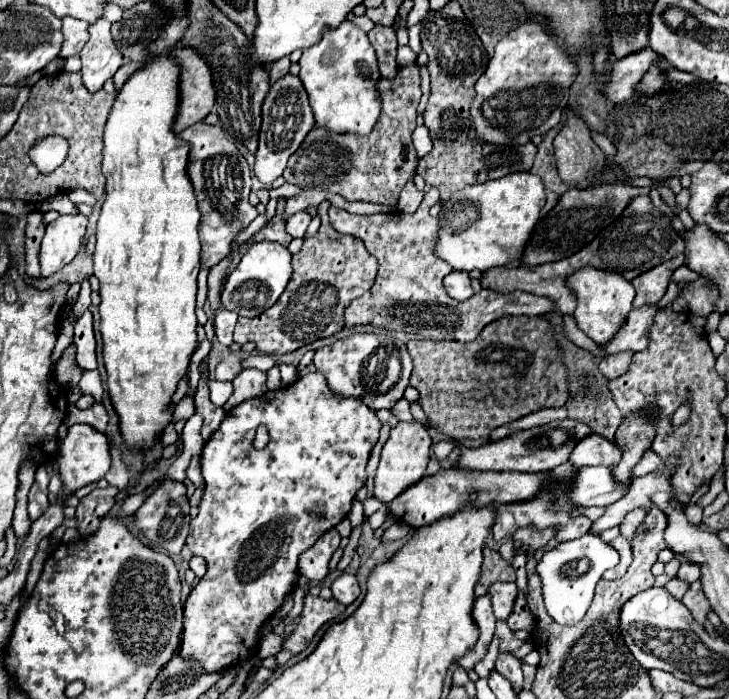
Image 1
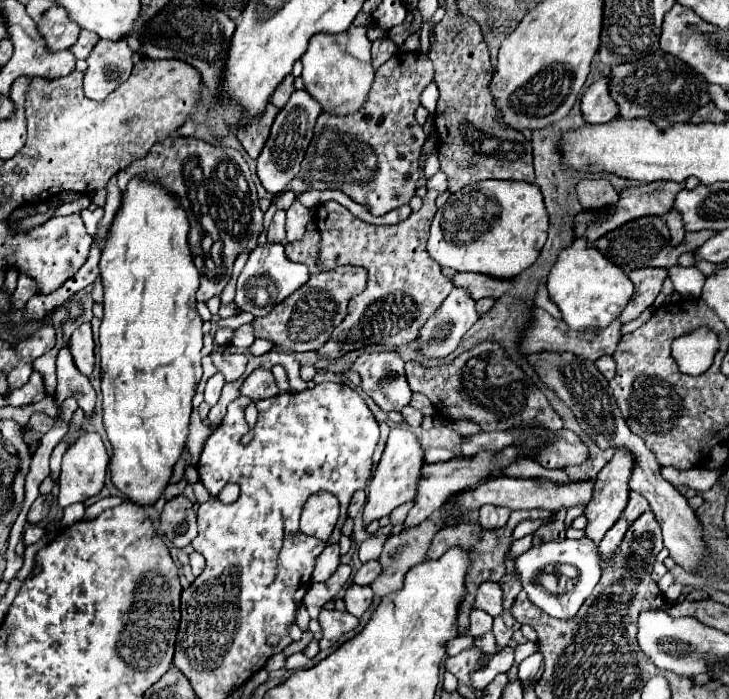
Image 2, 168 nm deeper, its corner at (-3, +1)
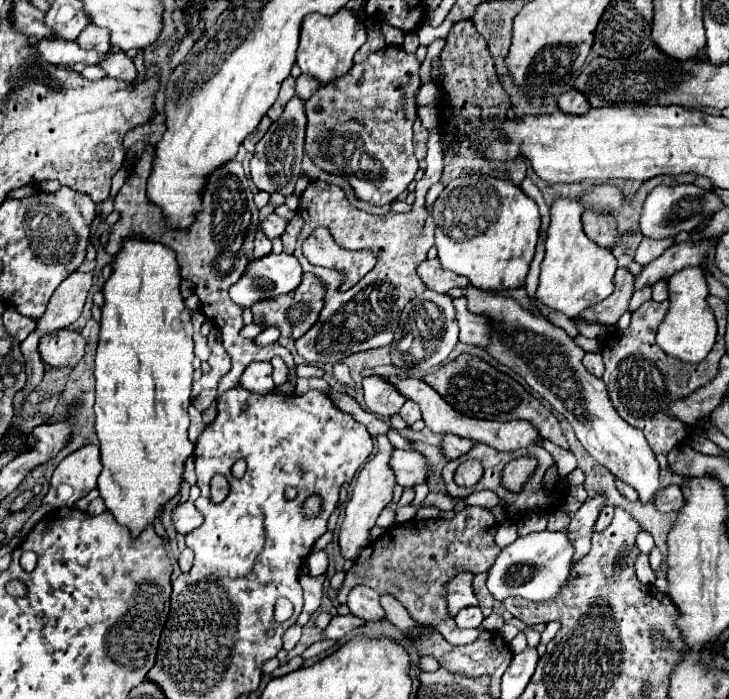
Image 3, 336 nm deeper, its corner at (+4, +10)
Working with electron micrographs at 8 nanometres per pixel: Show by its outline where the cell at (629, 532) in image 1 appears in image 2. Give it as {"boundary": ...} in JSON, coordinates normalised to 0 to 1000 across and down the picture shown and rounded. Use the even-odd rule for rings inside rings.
{"boundary":[[[866,702],[863,705],[863,722],[860,722],[860,728],[857,728],[857,742],[860,742],[860,748],[866,751],[882,731],[888,731],[890,728],[890,720],[888,720],[888,714],[885,711],[879,711],[877,705],[871,705],[871,702]]]}

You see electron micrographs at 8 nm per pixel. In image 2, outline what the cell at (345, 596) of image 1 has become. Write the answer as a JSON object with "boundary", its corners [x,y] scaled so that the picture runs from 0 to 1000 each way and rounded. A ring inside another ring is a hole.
{"boundary":[[[481,834],[476,843],[473,843],[473,868],[481,880],[487,883],[495,883],[501,877],[501,871],[509,866],[512,860],[512,843],[506,837],[487,837]]]}

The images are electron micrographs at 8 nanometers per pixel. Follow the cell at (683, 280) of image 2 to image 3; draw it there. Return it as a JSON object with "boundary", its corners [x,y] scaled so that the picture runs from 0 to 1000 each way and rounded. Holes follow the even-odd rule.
{"boundary":[[[883,340],[881,349],[878,349],[875,358],[872,358],[870,372],[883,381],[883,378],[894,375],[897,369],[903,369],[919,349],[925,349],[922,340],[911,340],[911,343],[886,343],[886,340]]]}

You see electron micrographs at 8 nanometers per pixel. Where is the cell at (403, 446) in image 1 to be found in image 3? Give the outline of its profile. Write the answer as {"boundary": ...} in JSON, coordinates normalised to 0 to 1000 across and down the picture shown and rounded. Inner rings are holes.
{"boundary":[[[519,621],[519,649],[494,672],[483,710],[472,727],[472,747],[466,753],[466,787],[469,787],[469,798],[472,801],[488,801],[491,790],[497,784],[502,784],[508,778],[508,758],[516,750],[519,735],[524,732],[524,727],[529,721],[535,721],[538,715],[538,701],[543,695],[543,687],[538,681],[538,672],[532,670],[532,658],[538,649],[538,635],[529,627],[529,621]]]}

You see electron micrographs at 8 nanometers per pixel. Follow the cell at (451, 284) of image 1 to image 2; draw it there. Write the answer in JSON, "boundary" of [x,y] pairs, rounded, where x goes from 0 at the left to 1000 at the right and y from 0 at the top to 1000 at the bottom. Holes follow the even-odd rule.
{"boundary":[[[635,411],[621,413],[597,454],[591,454],[591,459],[575,474],[575,499],[586,511],[616,508],[654,456],[652,428]]]}

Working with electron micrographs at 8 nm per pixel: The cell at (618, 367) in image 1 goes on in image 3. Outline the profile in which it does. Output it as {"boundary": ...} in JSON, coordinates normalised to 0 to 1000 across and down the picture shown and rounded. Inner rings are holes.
{"boundary":[[[804,506],[801,509],[801,515],[798,515],[798,521],[801,521],[801,526],[809,532],[809,535],[815,535],[815,538],[826,538],[826,532],[829,532],[829,518],[826,518],[826,509],[823,506]]]}

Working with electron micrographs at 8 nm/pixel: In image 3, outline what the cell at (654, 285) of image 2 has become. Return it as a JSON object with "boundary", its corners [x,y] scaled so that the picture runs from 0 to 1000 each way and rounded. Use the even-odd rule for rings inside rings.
{"boundary":[[[848,383],[842,392],[842,409],[845,409],[842,418],[831,429],[823,429],[812,441],[804,441],[793,452],[787,452],[787,458],[804,458],[809,464],[818,461],[826,466],[842,466],[848,461],[848,455],[859,446],[861,432],[870,421],[867,401],[870,401],[870,395],[859,383]]]}

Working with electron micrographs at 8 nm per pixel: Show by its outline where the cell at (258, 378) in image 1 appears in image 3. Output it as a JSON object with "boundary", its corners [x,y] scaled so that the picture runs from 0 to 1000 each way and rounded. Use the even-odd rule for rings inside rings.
{"boundary":[[[346,518],[332,535],[332,552],[343,561],[368,564],[376,558],[373,546],[373,521],[370,518]]]}

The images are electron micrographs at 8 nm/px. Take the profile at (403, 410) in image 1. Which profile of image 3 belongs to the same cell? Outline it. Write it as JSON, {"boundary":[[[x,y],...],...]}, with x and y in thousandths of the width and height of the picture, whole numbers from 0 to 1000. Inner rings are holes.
{"boundary":[[[557,572],[557,578],[554,578],[551,587],[549,587],[549,595],[551,595],[551,601],[554,601],[560,609],[565,609],[571,601],[579,598],[573,578],[565,575],[565,572]]]}

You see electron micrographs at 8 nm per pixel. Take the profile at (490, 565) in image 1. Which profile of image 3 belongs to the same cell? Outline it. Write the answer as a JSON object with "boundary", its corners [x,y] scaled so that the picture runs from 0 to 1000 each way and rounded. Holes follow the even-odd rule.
{"boundary":[[[639,724],[612,747],[606,741],[587,744],[560,744],[554,750],[535,753],[521,770],[516,770],[475,818],[475,827],[466,838],[464,861],[475,864],[477,847],[491,838],[508,838],[519,850],[538,850],[576,893],[587,893],[606,904],[617,921],[645,921],[660,907],[663,898],[634,901],[626,898],[620,881],[615,881],[609,858],[609,835],[631,818],[667,818],[680,801],[686,784],[678,778],[678,765],[684,750],[672,730],[656,724]]]}

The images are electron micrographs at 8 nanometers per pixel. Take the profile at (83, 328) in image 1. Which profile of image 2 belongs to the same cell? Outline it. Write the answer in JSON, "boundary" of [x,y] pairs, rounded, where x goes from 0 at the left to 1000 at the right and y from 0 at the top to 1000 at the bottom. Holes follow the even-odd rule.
{"boundary":[[[111,462],[100,474],[95,496],[97,496],[97,508],[100,508],[106,528],[117,536],[125,536],[128,525],[130,525],[130,508],[128,508],[130,491],[128,491],[128,479],[125,479],[125,462]]]}

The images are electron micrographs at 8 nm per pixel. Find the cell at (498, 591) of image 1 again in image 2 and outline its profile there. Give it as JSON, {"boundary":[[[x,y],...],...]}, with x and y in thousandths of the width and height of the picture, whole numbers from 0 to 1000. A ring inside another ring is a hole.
{"boundary":[[[663,834],[657,840],[657,848],[654,848],[654,857],[652,857],[652,868],[668,874],[671,880],[682,883],[690,877],[690,845],[687,845],[687,837],[684,834]]]}

